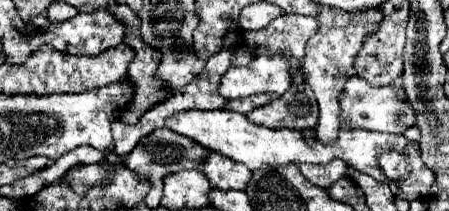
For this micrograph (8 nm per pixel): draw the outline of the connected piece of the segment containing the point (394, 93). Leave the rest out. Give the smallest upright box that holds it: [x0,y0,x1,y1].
[339,76,413,134]

